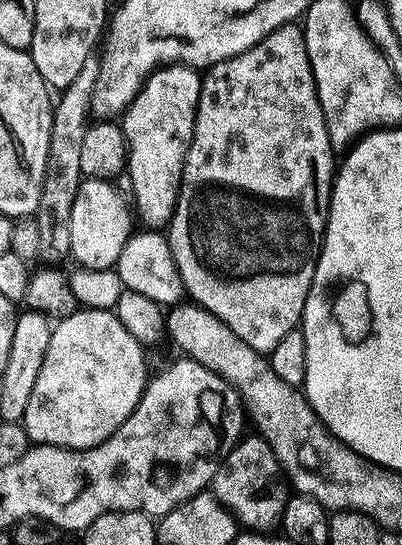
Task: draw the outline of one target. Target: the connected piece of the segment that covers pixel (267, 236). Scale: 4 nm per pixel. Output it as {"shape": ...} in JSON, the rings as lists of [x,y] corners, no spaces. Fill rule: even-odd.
{"shape":[[[301,24],[281,25],[266,37],[261,37],[250,49],[229,57],[227,61],[218,61],[205,70],[192,143],[186,152],[182,172],[182,190],[178,192],[178,207],[168,226],[168,240],[187,292],[195,296],[193,298],[203,309],[215,313],[228,328],[236,331],[236,335],[240,335],[240,339],[244,339],[244,343],[248,343],[248,347],[252,347],[257,353],[269,355],[276,343],[280,343],[280,339],[288,335],[288,331],[299,328],[304,303],[308,299],[308,291],[312,287],[314,272],[318,266],[318,256],[322,254],[322,241],[326,238],[326,218],[330,215],[330,195],[336,176],[334,157],[336,150],[331,147],[328,139],[328,127],[318,98],[318,88],[306,50],[306,35]],[[194,245],[206,257],[194,257]]]}

